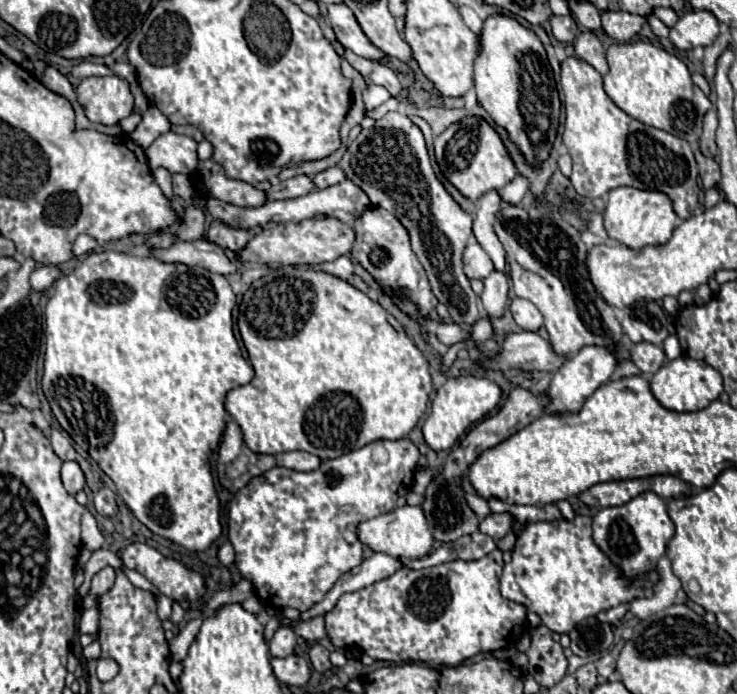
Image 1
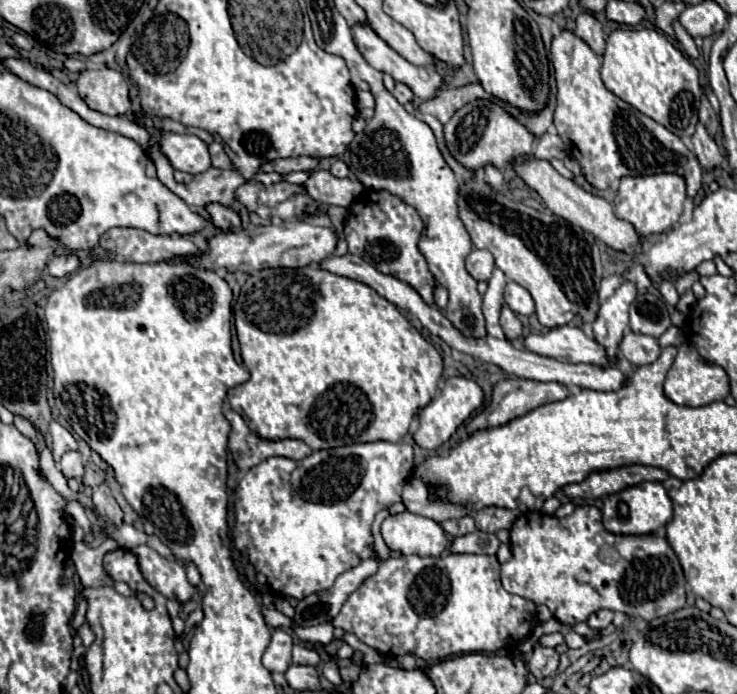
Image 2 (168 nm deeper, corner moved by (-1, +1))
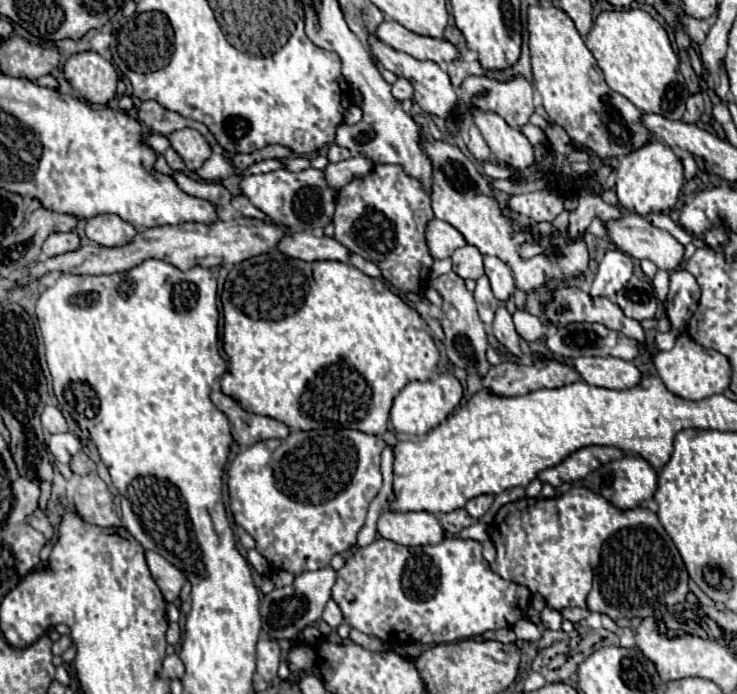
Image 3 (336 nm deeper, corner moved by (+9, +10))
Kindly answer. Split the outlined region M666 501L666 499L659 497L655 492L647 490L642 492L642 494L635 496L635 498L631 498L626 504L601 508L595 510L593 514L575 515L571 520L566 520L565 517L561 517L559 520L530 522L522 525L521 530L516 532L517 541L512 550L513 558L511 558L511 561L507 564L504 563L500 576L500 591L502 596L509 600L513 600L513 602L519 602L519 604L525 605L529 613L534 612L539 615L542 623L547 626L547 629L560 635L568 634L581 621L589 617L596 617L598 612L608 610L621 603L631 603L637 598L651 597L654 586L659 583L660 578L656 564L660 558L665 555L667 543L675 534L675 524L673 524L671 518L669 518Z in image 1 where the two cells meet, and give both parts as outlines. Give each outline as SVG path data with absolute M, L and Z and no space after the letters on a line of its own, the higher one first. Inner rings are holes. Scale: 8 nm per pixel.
M647 490L631 498L626 504L601 508L592 514L593 541L611 559L611 562L619 567L622 575L630 580L639 579L639 576L656 567L657 562L667 551L667 543L675 534L675 524L669 518L666 501L655 492Z
M591 513L575 515L575 517L573 517L573 519L571 520L566 520L565 517L561 517L559 520L553 521L530 522L528 524L522 525L521 530L519 530L519 532L516 532L516 535L517 541L515 542L515 547L512 550L513 558L511 558L511 561L507 564L504 563L502 574L500 576L501 594L504 598L525 605L529 613L534 612L535 614L538 614L541 618L542 623L547 626L547 629L557 634L568 634L581 621L589 617L596 617L598 612L608 610L609 608L613 608L618 604L631 603L637 598L651 597L653 594L654 586L659 583L660 577L658 567L649 570L649 572L646 572L646 574L639 576L639 579L635 580L630 580L629 578L627 578L627 576L622 575L622 571L619 570L619 567L611 562L611 559L607 555L605 555L604 552L599 549L599 546L597 546L597 544L595 544L595 542L593 541Z

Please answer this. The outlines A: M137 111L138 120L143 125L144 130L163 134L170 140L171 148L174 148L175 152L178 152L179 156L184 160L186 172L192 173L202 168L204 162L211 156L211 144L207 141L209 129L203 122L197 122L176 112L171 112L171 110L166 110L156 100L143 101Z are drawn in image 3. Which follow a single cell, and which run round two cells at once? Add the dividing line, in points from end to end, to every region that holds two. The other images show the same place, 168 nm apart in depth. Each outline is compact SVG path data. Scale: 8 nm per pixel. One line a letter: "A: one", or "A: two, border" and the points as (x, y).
A: two, border (167, 137), (172, 131), (181, 127), (197, 129), (206, 137)

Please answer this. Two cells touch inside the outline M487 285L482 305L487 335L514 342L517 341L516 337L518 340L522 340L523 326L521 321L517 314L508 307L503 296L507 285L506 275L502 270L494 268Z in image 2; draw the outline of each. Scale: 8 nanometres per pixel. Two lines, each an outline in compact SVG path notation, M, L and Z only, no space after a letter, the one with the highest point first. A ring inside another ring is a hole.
M494 268L491 279L487 282L487 291L483 295L482 311L485 318L487 335L496 339L505 339L505 333L500 326L499 318L502 303L505 302L503 293L507 285L506 275L502 270Z
M506 302L502 303L499 323L505 333L505 339L516 342L516 337L518 337L518 340L522 340L523 326L521 321Z

